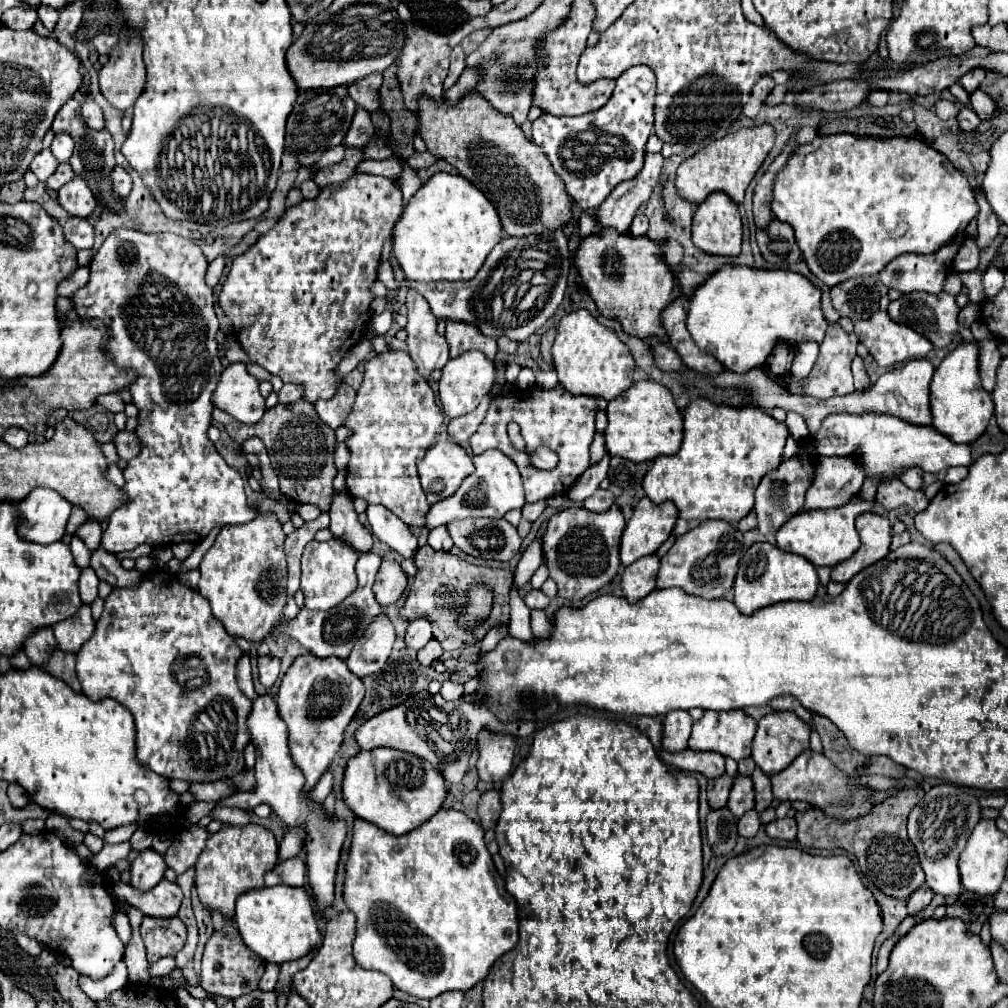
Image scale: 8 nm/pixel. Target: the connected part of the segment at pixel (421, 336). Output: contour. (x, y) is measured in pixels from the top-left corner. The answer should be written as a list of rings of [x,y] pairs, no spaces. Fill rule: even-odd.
[[[407,290],[407,346],[409,356],[417,364],[417,372],[425,378],[443,368],[449,360],[449,348],[443,336],[437,334],[437,320],[429,310],[427,300],[415,290]]]

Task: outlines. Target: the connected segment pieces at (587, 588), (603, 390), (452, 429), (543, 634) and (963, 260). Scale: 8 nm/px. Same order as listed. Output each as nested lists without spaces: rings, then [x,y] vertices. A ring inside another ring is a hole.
[[[617,506],[595,514],[585,508],[567,508],[551,516],[543,536],[543,554],[547,558],[549,578],[559,586],[559,596],[579,602],[601,590],[619,572],[619,544],[625,530],[625,518]]]
[[[575,310],[559,322],[553,344],[553,366],[557,370],[559,382],[573,396],[595,396],[611,400],[635,384],[635,360],[629,348],[617,338],[613,330],[601,326],[587,310]]]
[[[485,396],[471,414],[465,414],[461,418],[451,420],[449,426],[447,426],[449,438],[455,440],[457,444],[465,444],[475,434],[477,426],[483,422],[483,418],[487,414],[487,408],[489,408],[489,402],[491,402],[491,396]]]
[[[533,610],[533,612],[531,612],[531,632],[533,632],[533,636],[539,638],[539,640],[551,638],[553,626],[551,626],[551,622],[549,622],[549,618],[545,616],[543,610]]]
[[[965,238],[961,248],[959,248],[959,262],[957,256],[953,260],[953,266],[957,272],[967,272],[967,270],[975,270],[979,262],[979,254],[977,254],[977,244],[973,238]]]

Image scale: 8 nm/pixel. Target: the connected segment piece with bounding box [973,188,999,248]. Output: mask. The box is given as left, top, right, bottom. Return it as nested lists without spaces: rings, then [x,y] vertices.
[[[973,188],[977,194],[977,204],[979,204],[979,236],[977,236],[977,244],[979,248],[985,248],[993,242],[993,238],[997,236],[997,228],[999,228],[999,218],[995,216],[995,212],[991,210],[991,206],[985,200],[985,194],[979,188]]]

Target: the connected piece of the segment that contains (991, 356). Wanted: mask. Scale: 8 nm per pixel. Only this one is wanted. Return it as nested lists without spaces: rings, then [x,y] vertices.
[[[981,340],[977,342],[979,348],[979,376],[981,376],[981,386],[991,392],[995,386],[995,370],[1001,362],[1001,354],[997,350],[997,340]]]

